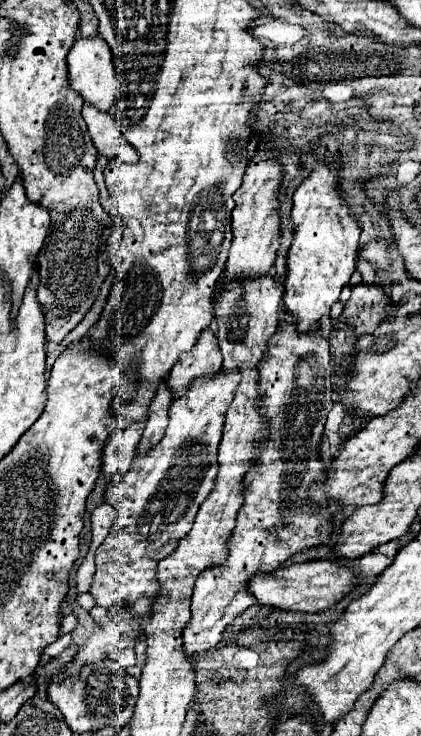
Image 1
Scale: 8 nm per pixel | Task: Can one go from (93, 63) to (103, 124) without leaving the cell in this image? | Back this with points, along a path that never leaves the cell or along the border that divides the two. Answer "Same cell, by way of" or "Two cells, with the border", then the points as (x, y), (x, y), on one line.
Two cells, with the border (84, 103), (89, 103), (92, 107), (98, 108), (101, 112), (108, 113)

